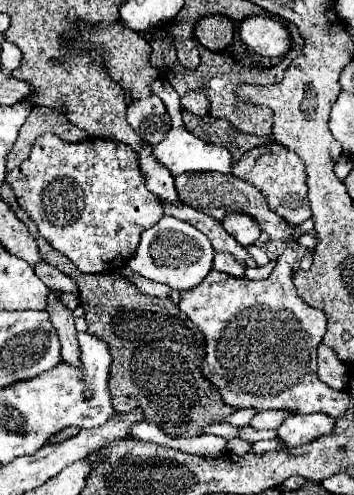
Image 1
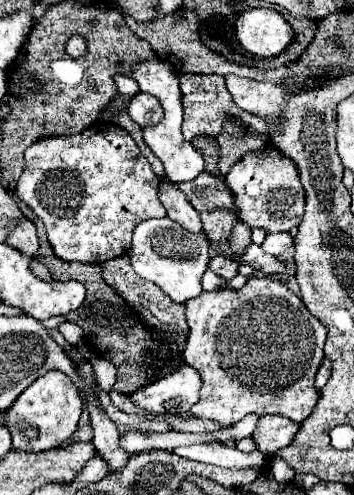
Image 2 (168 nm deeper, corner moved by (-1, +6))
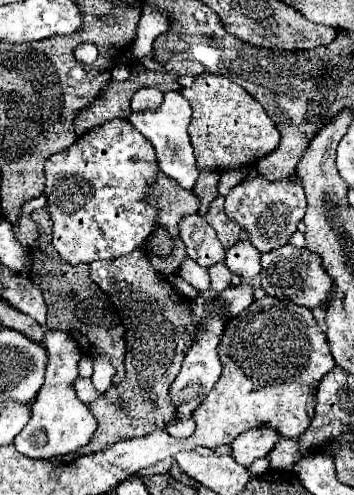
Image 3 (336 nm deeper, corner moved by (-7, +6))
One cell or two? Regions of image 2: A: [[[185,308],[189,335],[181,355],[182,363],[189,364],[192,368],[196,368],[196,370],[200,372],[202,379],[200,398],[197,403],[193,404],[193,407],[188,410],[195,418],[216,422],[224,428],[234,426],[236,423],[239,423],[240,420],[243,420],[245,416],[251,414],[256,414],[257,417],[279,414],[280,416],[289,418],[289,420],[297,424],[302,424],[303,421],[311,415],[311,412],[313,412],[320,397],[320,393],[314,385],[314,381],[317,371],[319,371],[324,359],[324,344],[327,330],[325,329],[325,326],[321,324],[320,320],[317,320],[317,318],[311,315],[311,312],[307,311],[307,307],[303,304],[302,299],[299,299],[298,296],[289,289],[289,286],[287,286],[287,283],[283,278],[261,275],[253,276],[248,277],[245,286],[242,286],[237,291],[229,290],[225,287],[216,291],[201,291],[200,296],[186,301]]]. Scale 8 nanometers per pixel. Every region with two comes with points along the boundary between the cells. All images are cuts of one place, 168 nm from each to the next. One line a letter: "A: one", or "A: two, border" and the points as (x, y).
A: one

